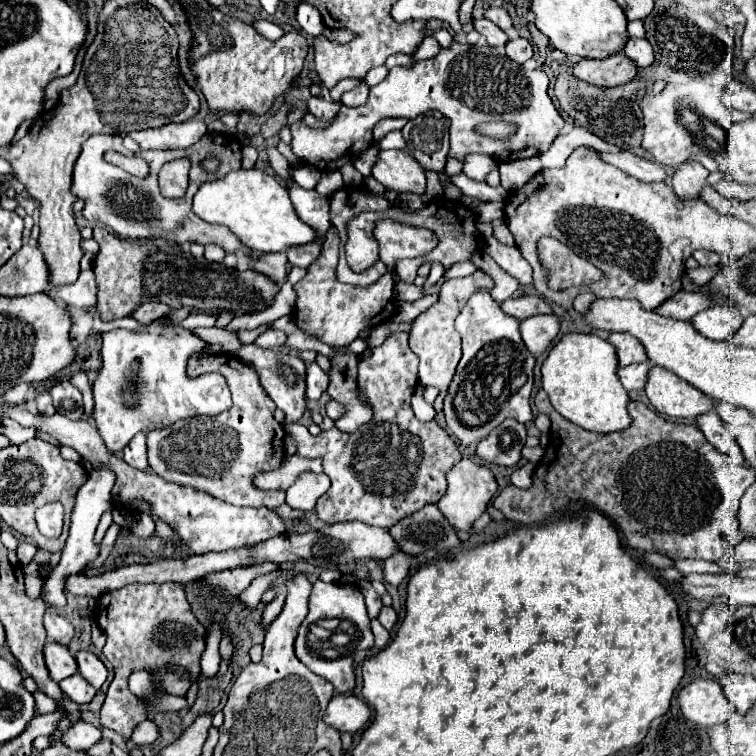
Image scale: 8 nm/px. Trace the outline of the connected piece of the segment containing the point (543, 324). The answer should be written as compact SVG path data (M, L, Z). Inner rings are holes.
M556 314L530 316L530 320L520 322L520 334L522 334L522 340L524 340L526 348L534 356L538 356L556 338L556 334L558 334L558 318L556 318Z

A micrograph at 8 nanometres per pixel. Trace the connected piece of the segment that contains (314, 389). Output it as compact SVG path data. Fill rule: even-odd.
M316 362L308 364L306 374L306 396L310 400L318 400L328 388L328 374Z

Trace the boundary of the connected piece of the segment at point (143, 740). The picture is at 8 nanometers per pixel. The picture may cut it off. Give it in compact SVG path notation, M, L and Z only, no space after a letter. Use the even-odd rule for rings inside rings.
M144 720L142 724L138 724L136 728L134 728L134 732L132 732L132 742L134 744L152 744L156 738L158 738L158 726L156 726L156 722L152 722L152 720Z

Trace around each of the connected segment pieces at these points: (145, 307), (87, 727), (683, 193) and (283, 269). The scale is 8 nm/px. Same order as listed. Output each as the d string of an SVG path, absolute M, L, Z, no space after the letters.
M146 302L146 304L142 304L142 306L132 314L132 318L136 318L136 320L142 322L142 324L152 324L154 320L168 318L170 314L172 314L172 308L170 308L170 306L160 304L160 302Z
M80 720L78 724L74 724L74 728L70 728L64 734L64 744L70 744L70 748L84 748L88 750L90 746L98 744L102 738L100 730L96 726L92 726L90 722Z
M686 162L680 164L674 178L672 178L672 186L674 192L678 194L678 198L682 200L694 200L702 194L704 186L708 184L708 170L698 164L698 162Z
M284 252L262 254L260 258L250 260L250 266L252 266L254 270L258 270L260 274L268 276L274 284L278 284L278 286L284 286L284 284L286 284L290 262L288 262L288 258L286 258Z

